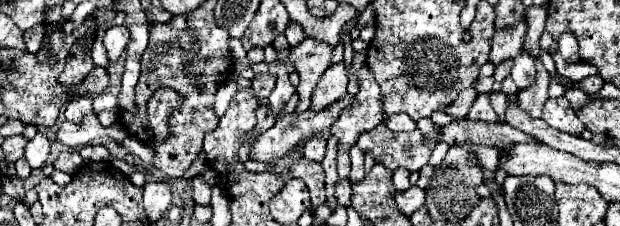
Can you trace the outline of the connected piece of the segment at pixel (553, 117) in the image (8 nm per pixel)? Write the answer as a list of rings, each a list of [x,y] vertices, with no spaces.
[[[564,96],[548,98],[542,120],[560,132],[568,132],[568,134],[576,134],[576,136],[580,136],[580,132],[584,130],[584,124],[580,124],[576,112],[572,110],[570,102]]]

